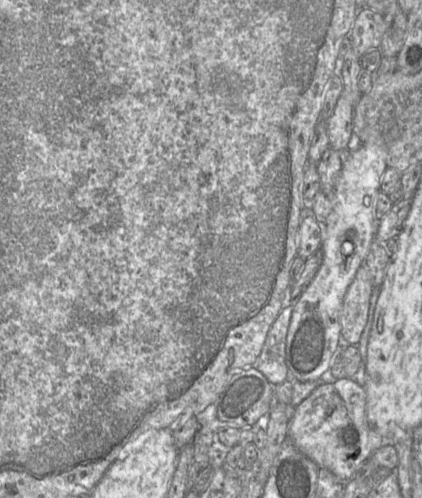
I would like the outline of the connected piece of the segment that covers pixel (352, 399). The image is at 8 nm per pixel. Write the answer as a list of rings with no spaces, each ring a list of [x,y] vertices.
[[[352,379],[320,383],[310,395],[292,409],[288,438],[318,468],[331,471],[341,482],[349,481],[372,453],[385,444],[366,418],[366,393]]]

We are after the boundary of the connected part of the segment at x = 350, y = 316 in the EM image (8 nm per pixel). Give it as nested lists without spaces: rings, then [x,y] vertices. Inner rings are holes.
[[[362,265],[349,285],[340,313],[340,336],[347,345],[357,345],[367,322],[372,284]]]

